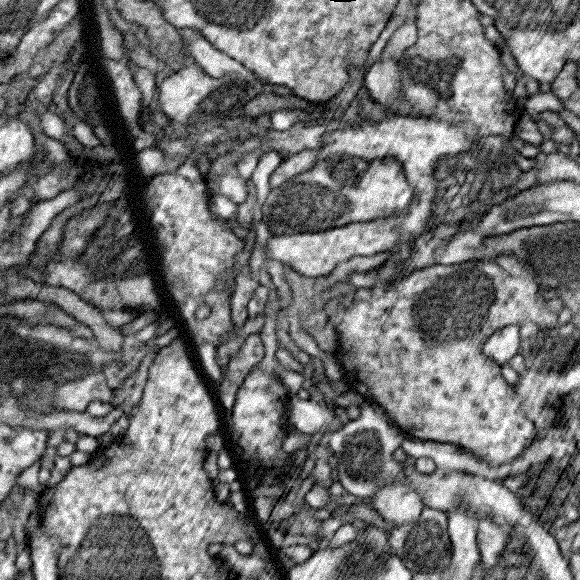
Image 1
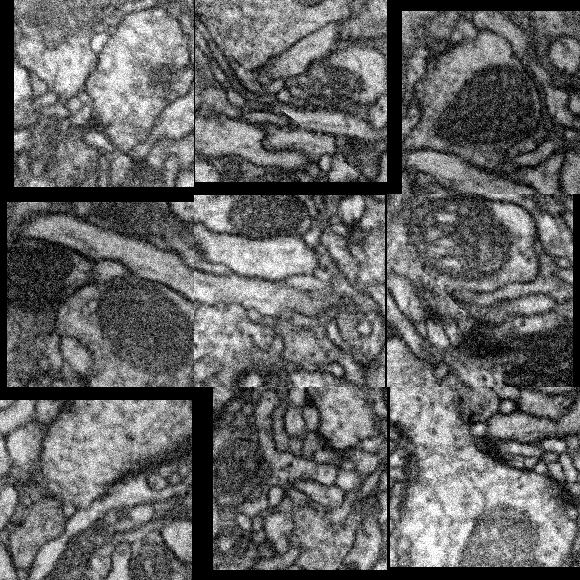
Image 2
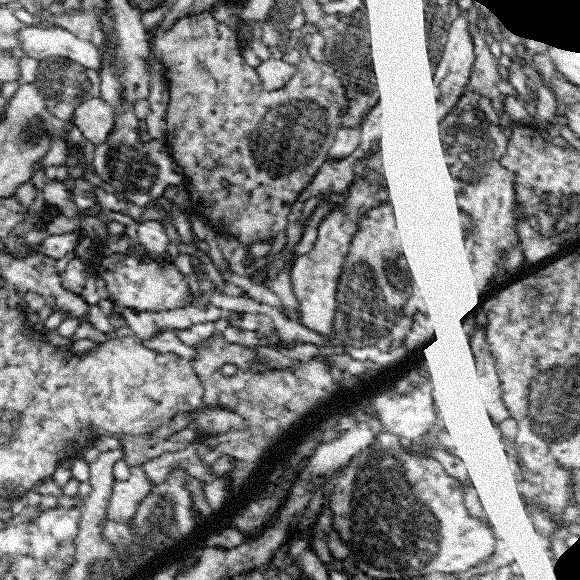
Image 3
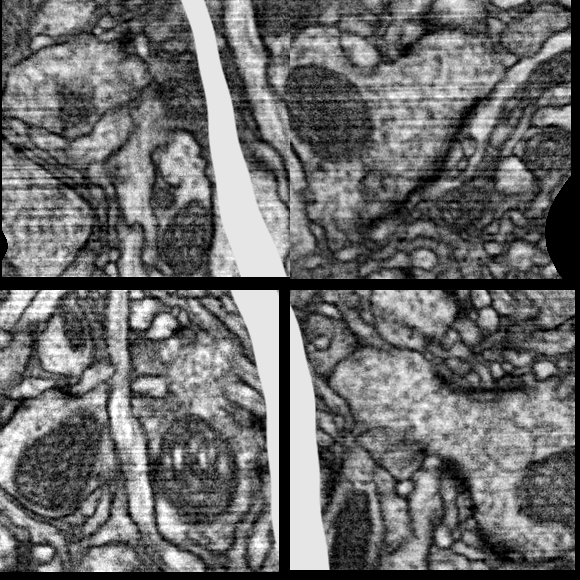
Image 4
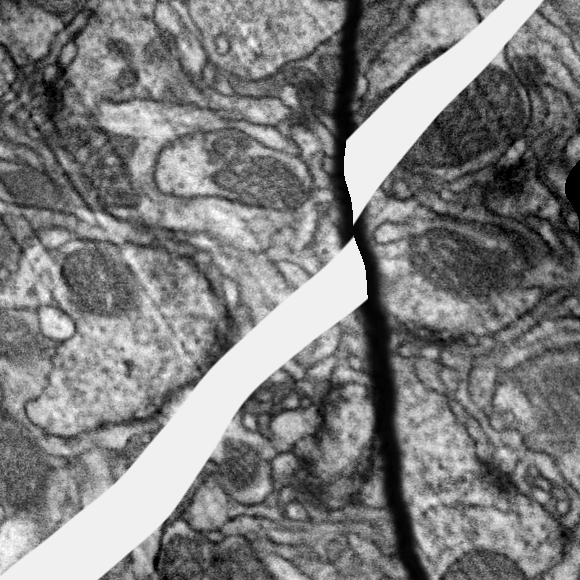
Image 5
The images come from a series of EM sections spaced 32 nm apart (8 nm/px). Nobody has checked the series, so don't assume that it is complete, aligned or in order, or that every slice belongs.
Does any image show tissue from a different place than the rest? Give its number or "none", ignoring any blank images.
none

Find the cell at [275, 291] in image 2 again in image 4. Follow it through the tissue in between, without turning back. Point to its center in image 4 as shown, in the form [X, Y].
[241, 29]

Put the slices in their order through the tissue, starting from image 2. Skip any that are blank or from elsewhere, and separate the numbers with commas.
2, 4, 3, 1, 5

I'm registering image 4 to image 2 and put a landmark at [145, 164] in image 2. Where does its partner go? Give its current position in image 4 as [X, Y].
[163, 97]

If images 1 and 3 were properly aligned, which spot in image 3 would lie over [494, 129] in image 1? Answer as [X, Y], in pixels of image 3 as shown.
[515, 142]

